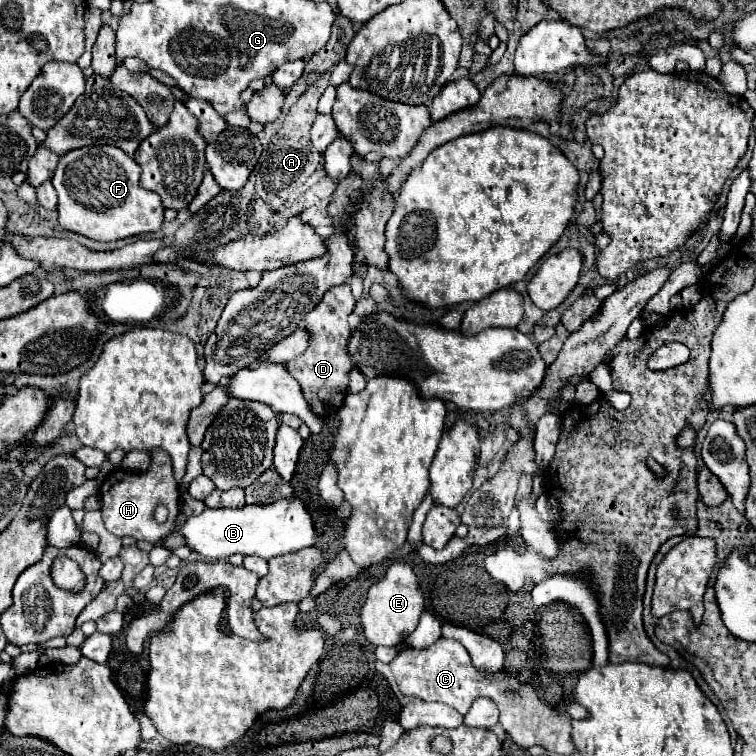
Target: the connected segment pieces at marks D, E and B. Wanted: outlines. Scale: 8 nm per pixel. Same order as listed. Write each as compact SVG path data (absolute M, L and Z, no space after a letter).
M347 284L329 288L325 296L321 298L321 302L305 316L305 328L311 334L309 348L295 360L287 362L289 372L293 374L293 378L297 378L307 402L311 404L313 412L319 416L327 416L333 410L339 410L345 400L345 392L349 384L349 370L353 368L353 362L347 350L349 338L351 338L349 314L353 312L353 308L355 308L355 298Z
M393 562L387 568L385 578L369 588L367 602L361 612L365 638L375 646L397 646L415 630L423 608L423 590L415 572L405 562Z
M281 498L273 504L247 504L243 508L231 510L231 508L217 508L217 510L205 510L199 516L187 518L185 526L179 530L187 546L191 546L195 552L219 560L229 558L233 554L243 556L259 556L259 558L273 558L283 556L289 552L299 552L303 548L315 546L317 532L313 518L305 504L297 498Z

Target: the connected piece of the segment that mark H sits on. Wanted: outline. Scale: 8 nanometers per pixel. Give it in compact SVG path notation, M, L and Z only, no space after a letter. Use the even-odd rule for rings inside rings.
M153 450L151 466L143 474L129 474L125 470L111 472L101 484L101 514L103 514L105 528L117 538L133 536L135 540L145 540L153 544L161 536L169 534L179 514L179 486L173 478L169 456L161 454L161 450ZM157 506L165 506L169 510L169 516L163 524L153 518Z

